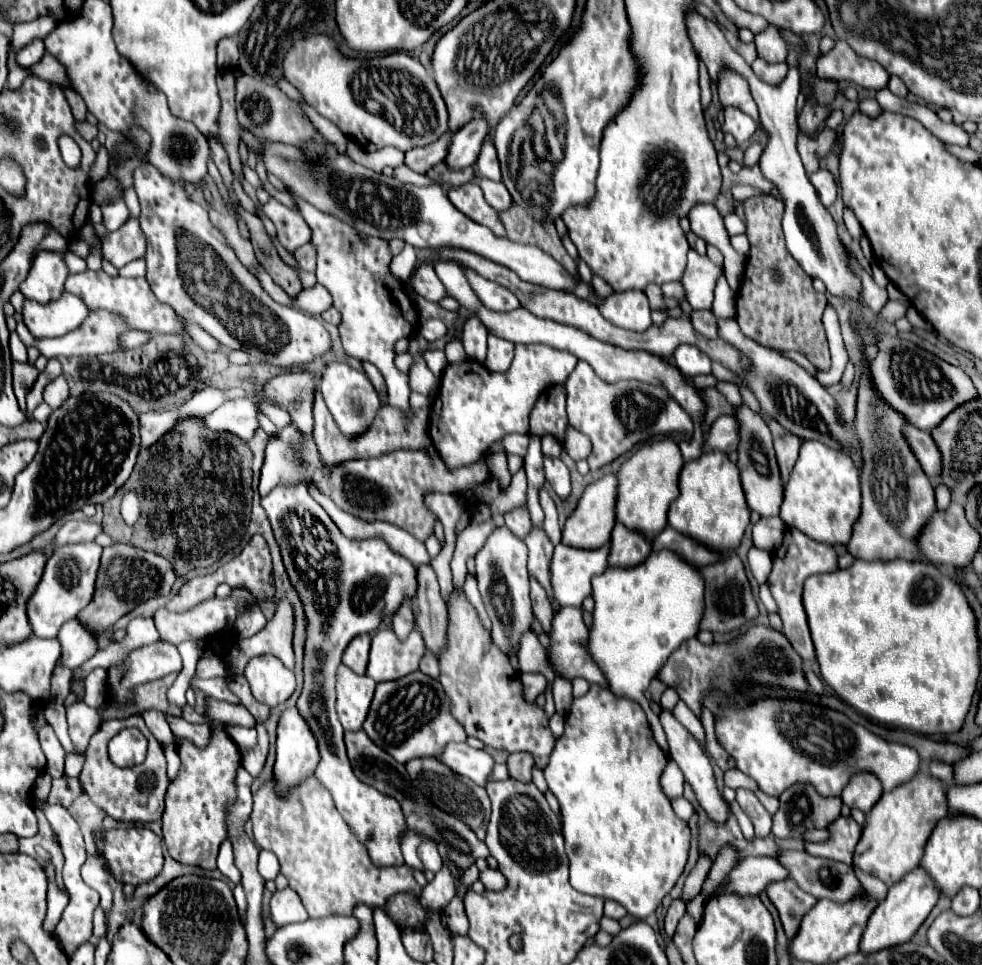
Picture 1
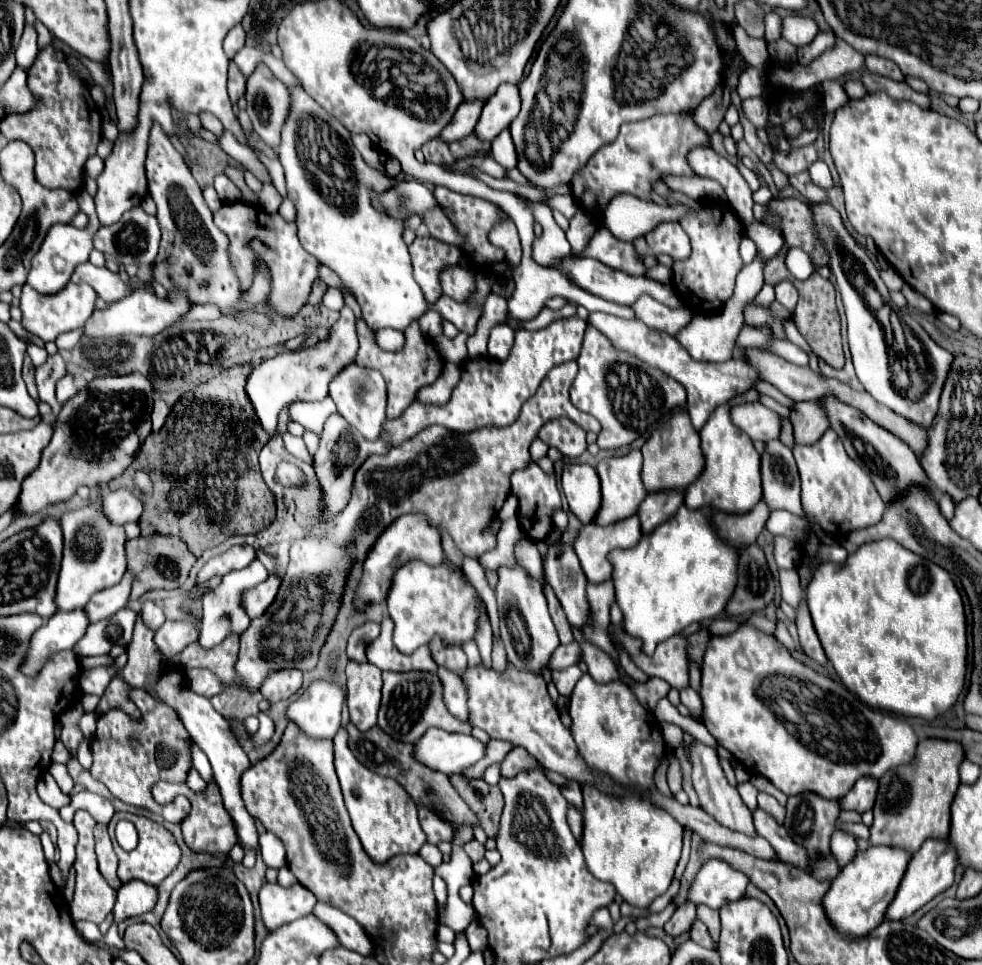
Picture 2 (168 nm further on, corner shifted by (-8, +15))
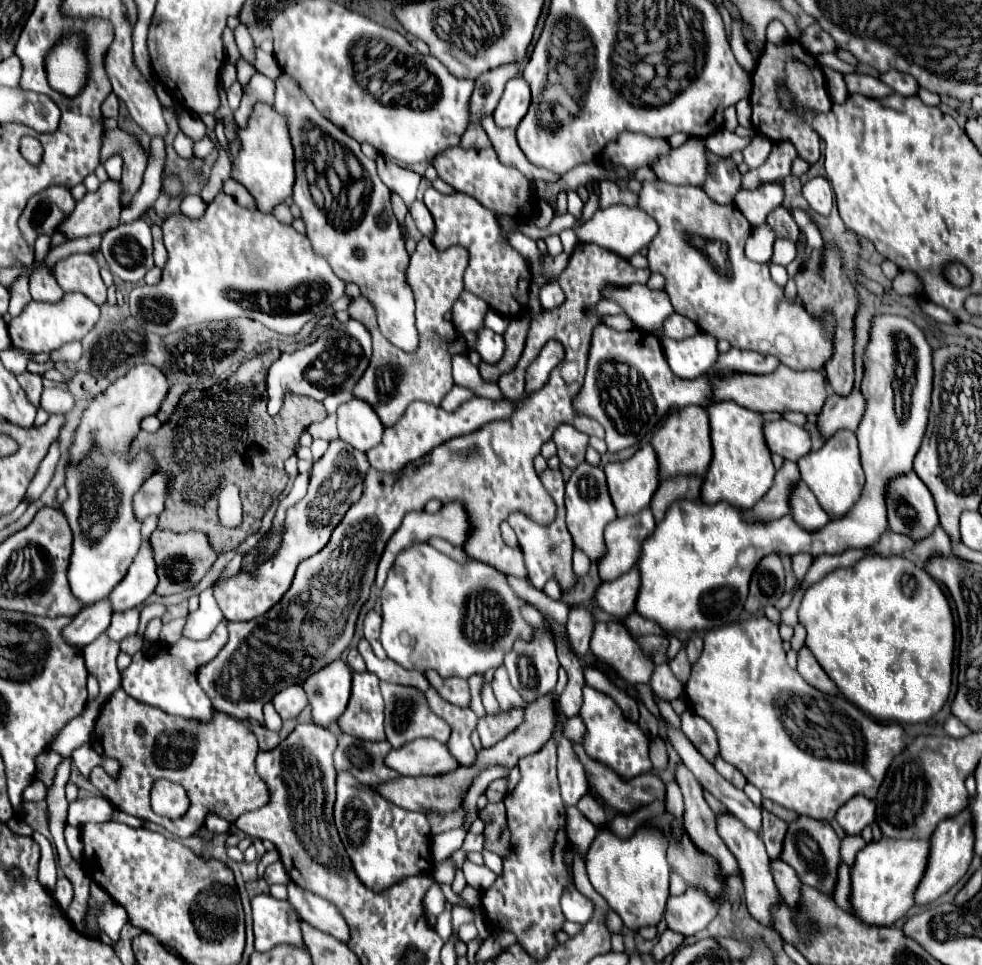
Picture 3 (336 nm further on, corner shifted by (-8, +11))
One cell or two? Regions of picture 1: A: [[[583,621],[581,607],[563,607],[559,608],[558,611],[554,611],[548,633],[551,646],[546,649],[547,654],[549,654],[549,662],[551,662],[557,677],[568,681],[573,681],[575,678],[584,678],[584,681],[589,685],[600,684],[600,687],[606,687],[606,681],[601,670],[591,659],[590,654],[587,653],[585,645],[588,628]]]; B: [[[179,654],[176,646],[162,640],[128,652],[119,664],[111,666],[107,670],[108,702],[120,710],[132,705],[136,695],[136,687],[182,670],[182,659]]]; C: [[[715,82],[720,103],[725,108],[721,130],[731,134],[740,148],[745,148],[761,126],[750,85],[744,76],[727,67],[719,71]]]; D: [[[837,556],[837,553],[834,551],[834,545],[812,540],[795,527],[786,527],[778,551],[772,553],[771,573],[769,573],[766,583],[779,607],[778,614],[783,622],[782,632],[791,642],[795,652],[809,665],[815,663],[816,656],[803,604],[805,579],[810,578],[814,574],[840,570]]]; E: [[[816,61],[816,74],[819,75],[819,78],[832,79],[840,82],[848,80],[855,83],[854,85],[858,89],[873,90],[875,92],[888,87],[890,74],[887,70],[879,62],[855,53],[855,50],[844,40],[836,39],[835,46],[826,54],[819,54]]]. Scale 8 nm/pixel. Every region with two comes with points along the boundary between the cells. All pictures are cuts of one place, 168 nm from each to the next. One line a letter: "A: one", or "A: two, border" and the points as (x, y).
A: one
B: one
C: two, border (725, 108), (727, 106), (738, 107), (759, 126)
D: one
E: one

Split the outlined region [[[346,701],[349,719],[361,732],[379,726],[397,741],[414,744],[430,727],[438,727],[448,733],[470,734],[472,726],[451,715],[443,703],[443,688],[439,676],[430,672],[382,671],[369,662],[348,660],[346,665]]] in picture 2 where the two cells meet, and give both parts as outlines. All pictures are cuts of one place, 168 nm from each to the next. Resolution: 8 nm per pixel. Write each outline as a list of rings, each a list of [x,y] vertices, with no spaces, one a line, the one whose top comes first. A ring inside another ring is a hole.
[[[348,660],[346,701],[349,719],[361,732],[378,726],[382,700],[382,669],[369,662]]]
[[[382,671],[382,700],[378,712],[378,726],[397,741],[414,744],[430,727],[448,733],[470,734],[472,726],[451,715],[443,703],[443,688],[439,676],[430,672]]]

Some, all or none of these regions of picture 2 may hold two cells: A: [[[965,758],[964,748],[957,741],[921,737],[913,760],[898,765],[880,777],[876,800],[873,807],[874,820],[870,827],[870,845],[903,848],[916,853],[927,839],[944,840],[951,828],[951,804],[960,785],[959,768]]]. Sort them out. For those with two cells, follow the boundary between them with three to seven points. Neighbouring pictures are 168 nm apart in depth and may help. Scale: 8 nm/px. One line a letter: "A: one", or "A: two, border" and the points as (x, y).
A: one

